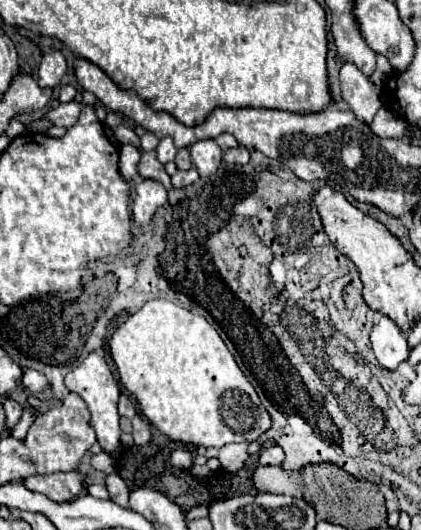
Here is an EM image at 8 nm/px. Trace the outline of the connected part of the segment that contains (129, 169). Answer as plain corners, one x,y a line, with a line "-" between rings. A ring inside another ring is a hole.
123,145
119,155
119,171
125,179
131,179
137,175
137,163
141,159
141,151
135,145

